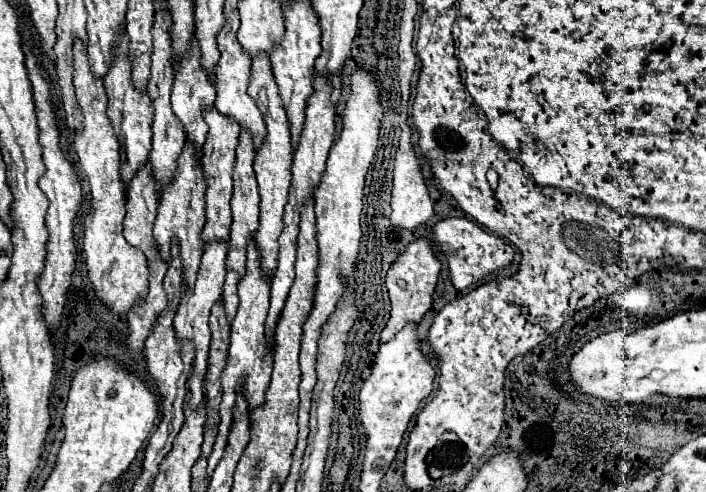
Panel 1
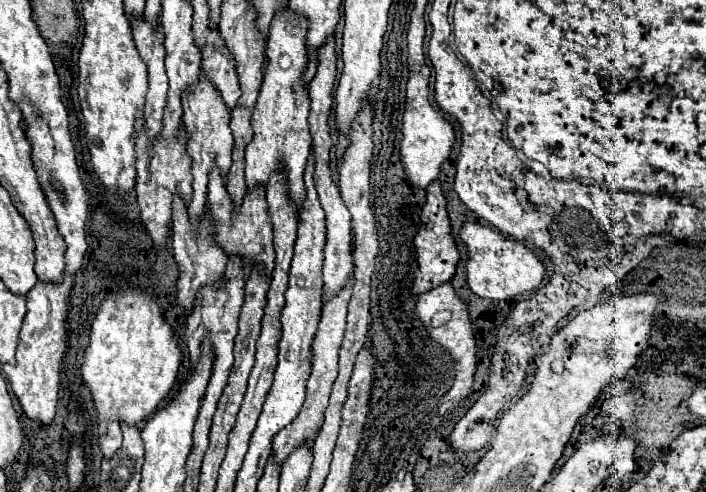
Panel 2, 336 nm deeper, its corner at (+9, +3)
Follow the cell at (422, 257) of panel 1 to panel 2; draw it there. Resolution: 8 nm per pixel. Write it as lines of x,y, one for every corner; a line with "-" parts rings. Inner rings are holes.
433,180
429,186
427,186
427,204
423,206
423,212
421,212
421,228
415,236
415,248
417,248
417,274
415,274
415,280
413,280
413,292
415,294
423,294
431,288
437,288
441,286
443,282
449,282
455,274
455,268
457,268
457,262
461,258
459,250
457,250
457,244
455,244
455,238
451,234
451,222
449,222
449,216
447,216
447,208
445,208
445,196
441,192
441,182
439,180

